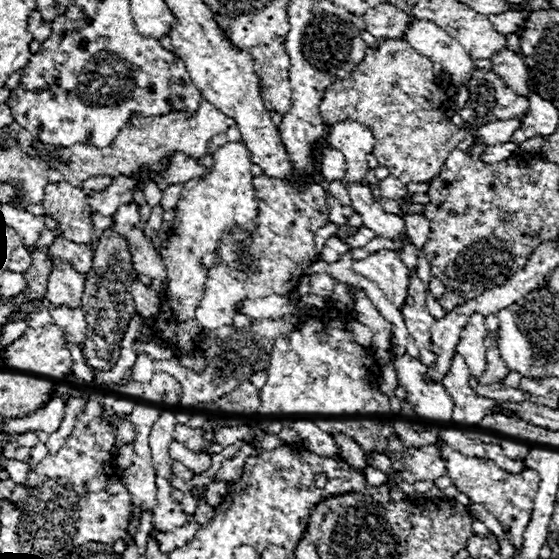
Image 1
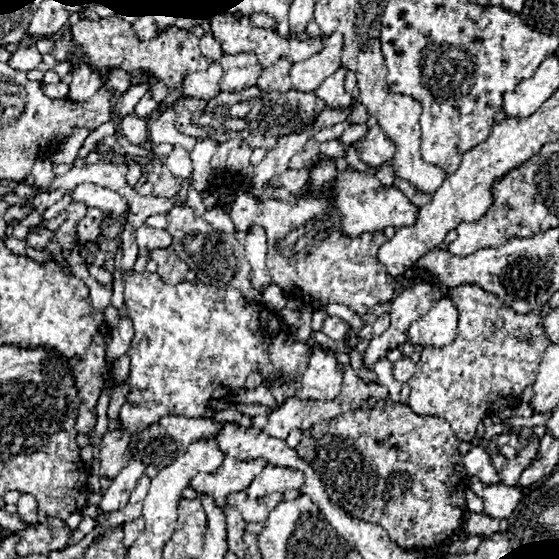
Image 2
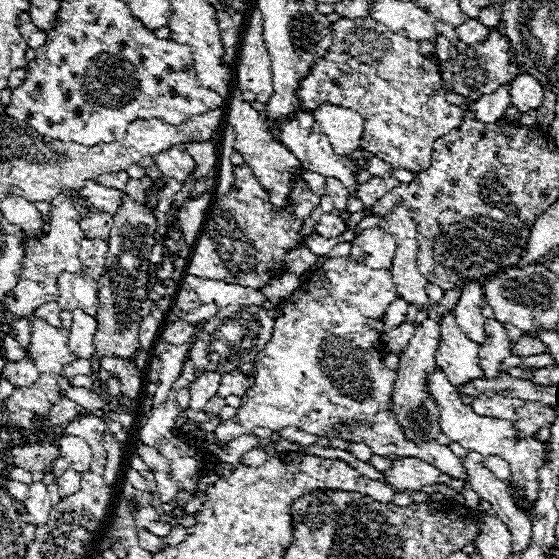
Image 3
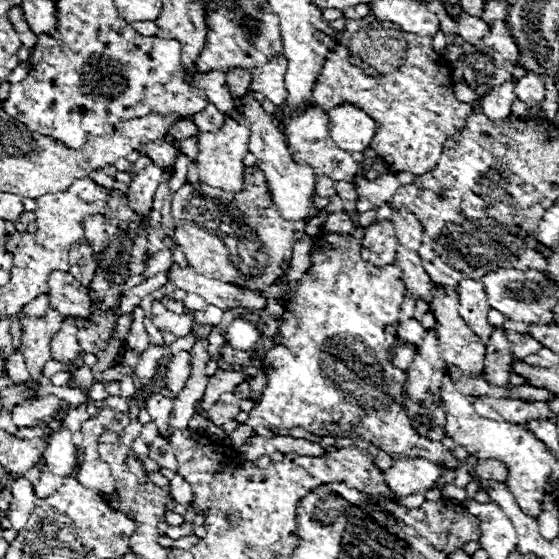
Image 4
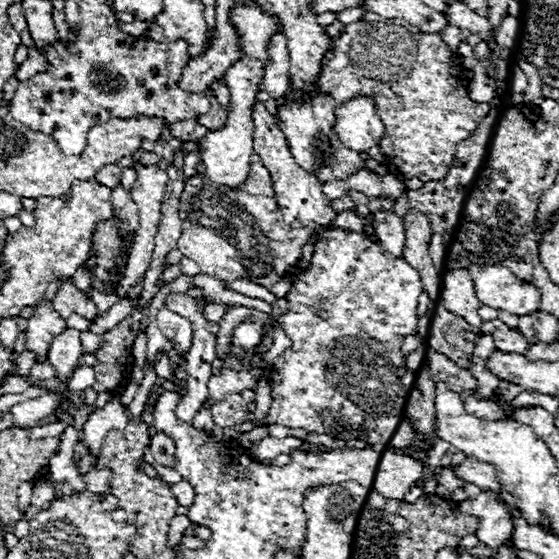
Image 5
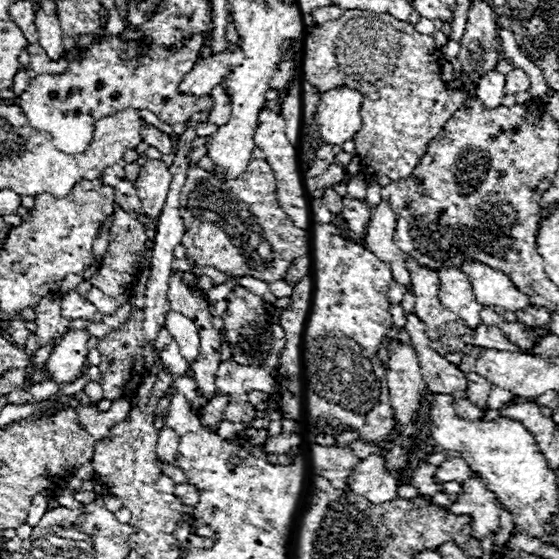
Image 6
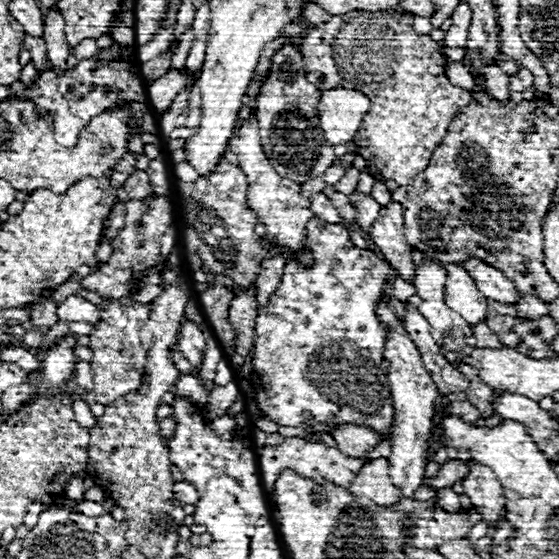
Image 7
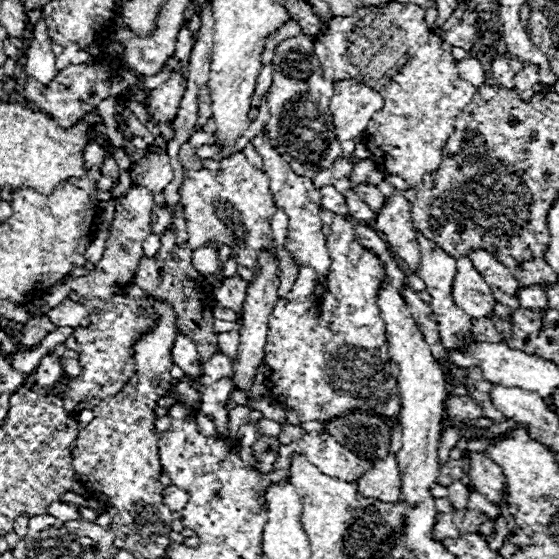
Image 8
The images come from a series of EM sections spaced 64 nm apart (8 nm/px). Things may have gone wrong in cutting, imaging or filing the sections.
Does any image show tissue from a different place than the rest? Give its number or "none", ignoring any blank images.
none

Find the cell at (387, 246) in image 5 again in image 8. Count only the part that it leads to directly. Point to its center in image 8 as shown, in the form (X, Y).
(370, 194)

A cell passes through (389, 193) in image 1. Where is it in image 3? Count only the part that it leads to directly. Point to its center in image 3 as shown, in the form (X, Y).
(377, 168)

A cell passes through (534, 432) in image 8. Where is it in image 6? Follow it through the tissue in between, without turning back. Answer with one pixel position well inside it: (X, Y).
(554, 448)

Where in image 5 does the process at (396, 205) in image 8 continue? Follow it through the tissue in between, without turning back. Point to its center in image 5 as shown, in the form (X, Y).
(418, 227)

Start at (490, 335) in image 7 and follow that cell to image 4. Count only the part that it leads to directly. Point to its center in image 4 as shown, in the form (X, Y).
(522, 346)

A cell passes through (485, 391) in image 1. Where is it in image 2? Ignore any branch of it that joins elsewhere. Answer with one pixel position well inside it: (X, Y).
(234, 526)

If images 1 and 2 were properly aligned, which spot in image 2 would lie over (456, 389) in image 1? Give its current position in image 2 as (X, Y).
(226, 474)

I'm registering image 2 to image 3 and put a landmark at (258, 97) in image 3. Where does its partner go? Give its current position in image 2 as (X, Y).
(454, 243)

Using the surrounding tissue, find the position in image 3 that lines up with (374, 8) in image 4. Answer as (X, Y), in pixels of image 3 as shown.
(361, 4)

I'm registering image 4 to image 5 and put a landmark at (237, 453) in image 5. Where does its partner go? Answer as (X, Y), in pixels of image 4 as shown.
(230, 451)

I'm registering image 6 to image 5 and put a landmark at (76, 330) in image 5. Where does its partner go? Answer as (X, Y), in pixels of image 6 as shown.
(85, 329)

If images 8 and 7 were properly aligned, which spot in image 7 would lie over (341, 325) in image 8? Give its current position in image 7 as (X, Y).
(330, 328)

